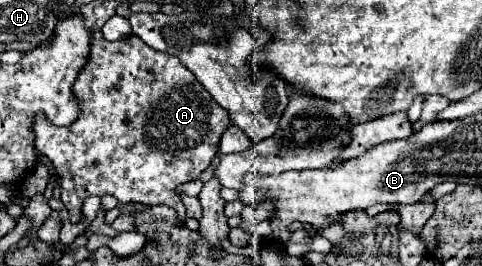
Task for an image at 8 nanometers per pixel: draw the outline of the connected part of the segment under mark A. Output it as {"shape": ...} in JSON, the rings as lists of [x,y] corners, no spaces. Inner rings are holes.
{"shape":[[[101,33],[93,35],[89,61],[73,85],[73,95],[79,105],[79,117],[69,127],[45,123],[43,115],[35,117],[35,147],[47,155],[57,169],[61,201],[69,209],[71,221],[79,221],[85,197],[113,195],[121,203],[169,205],[177,211],[179,221],[183,223],[185,207],[181,199],[177,199],[177,187],[199,179],[199,175],[211,165],[211,159],[219,151],[221,135],[231,125],[229,113],[211,99],[205,87],[175,55],[155,51],[135,35],[115,43],[105,41]]]}

